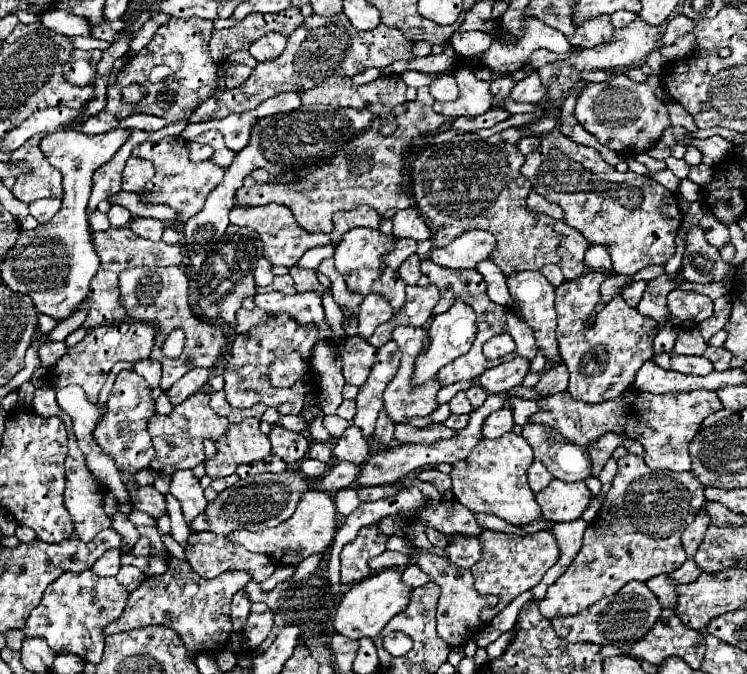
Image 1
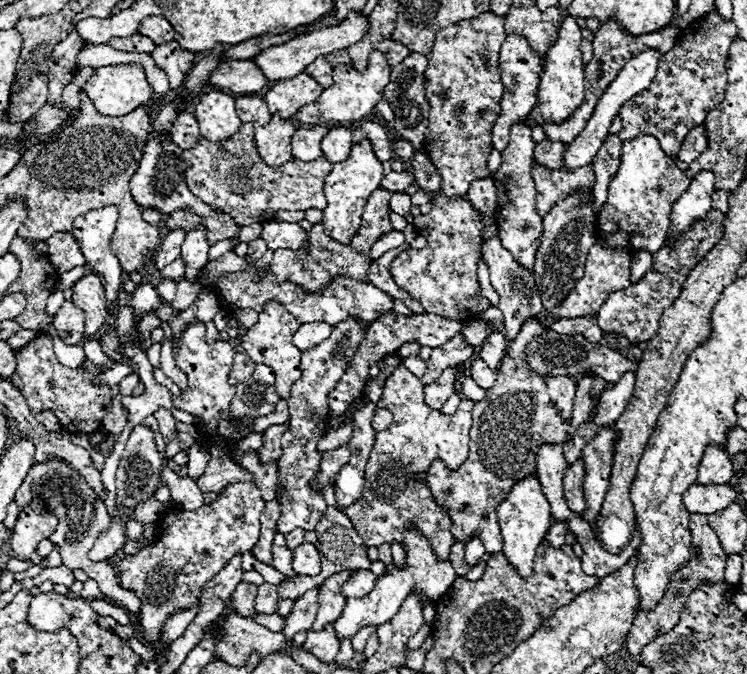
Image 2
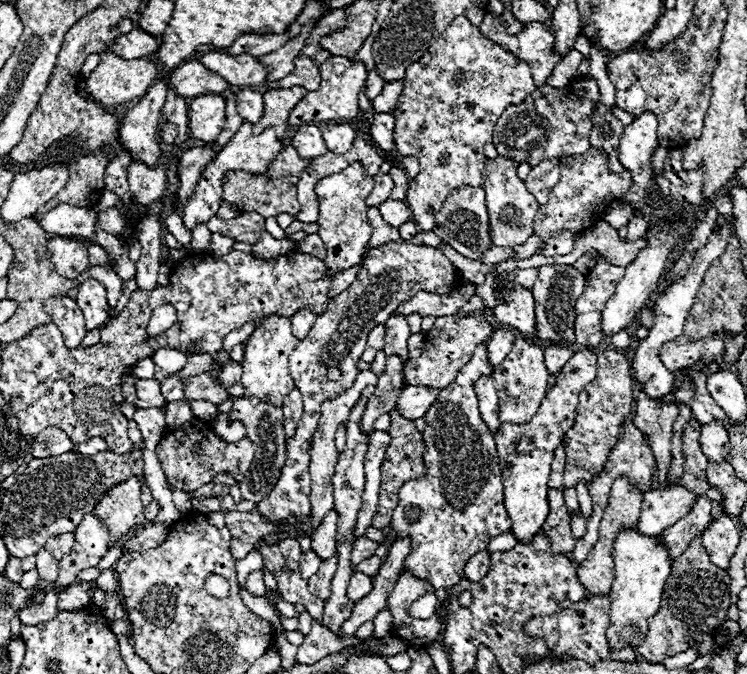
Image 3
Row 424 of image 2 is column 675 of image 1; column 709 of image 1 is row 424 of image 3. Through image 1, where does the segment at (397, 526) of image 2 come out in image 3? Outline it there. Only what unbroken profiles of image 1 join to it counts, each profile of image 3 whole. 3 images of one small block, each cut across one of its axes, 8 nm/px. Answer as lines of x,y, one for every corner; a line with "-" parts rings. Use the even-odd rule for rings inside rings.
392,410
390,412
390,428
388,428
388,434
390,434
390,446
388,446
388,452
386,452
386,458
382,462
382,484
380,484
380,502
378,502
378,510
374,514
374,520
372,520
372,526
376,530
384,530
390,526
392,522
392,512
398,504
398,490
402,488
402,484
406,484
408,480
416,480
416,478
422,478
426,476
426,464
422,460
424,452
426,452
426,444
422,440
422,432
416,430
416,424
414,420
408,420
404,418
400,412

